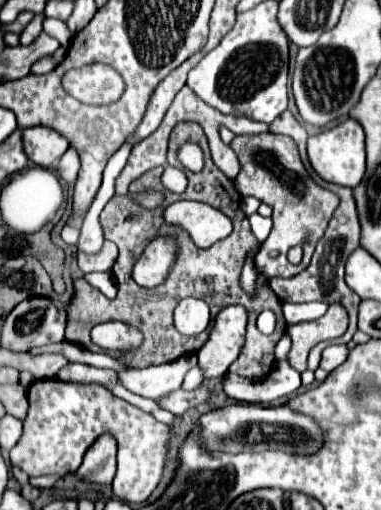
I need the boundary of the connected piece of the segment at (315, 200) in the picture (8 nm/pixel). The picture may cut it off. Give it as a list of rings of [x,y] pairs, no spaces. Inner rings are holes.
[[[260,133],[260,135],[236,135],[230,143],[240,159],[240,173],[234,179],[234,187],[242,197],[256,197],[260,203],[272,207],[272,231],[262,243],[262,259],[256,259],[258,269],[270,277],[294,277],[304,271],[314,253],[316,241],[324,235],[326,223],[338,207],[338,197],[318,187],[306,173],[296,143],[286,135]],[[294,245],[304,245],[304,259],[300,265],[290,265],[286,253]]]

